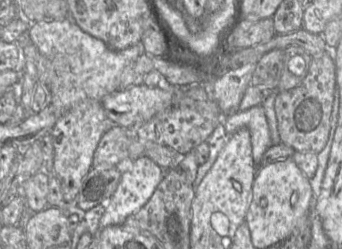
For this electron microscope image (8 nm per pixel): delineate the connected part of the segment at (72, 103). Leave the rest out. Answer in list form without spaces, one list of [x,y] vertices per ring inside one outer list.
[[[71,17],[30,23],[28,35],[30,42],[54,66],[54,81],[48,88],[49,103],[68,110],[58,119],[50,136],[54,147],[54,175],[60,182],[64,200],[74,205],[82,181],[92,168],[100,139],[116,125],[107,117],[101,101],[119,91],[124,69],[144,52],[140,44],[121,51],[112,50],[102,40],[84,32]]]

